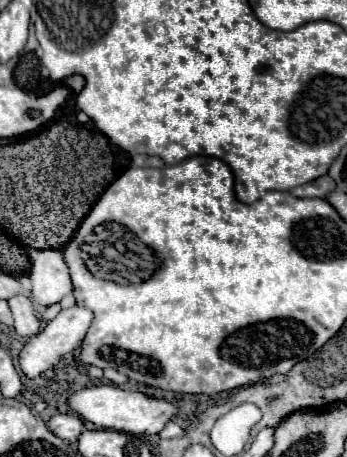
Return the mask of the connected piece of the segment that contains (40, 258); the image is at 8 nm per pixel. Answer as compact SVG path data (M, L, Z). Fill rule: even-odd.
M28 249L30 271L28 279L32 283L32 301L36 311L44 311L52 303L58 303L64 295L72 291L72 281L68 267L56 249Z

